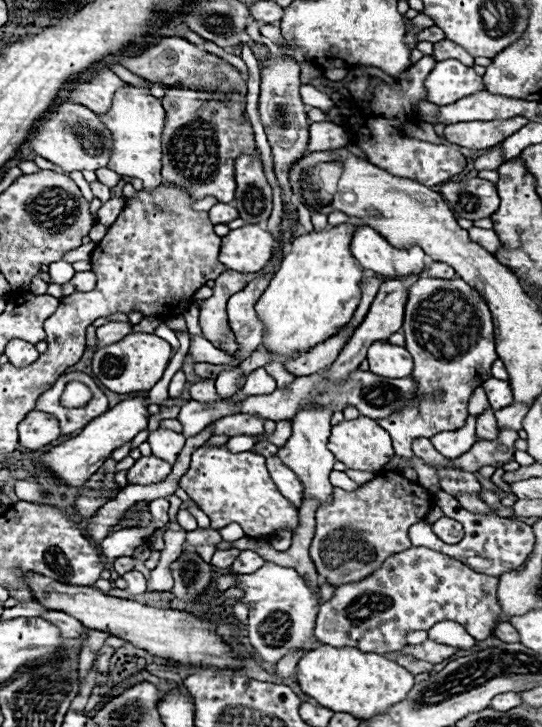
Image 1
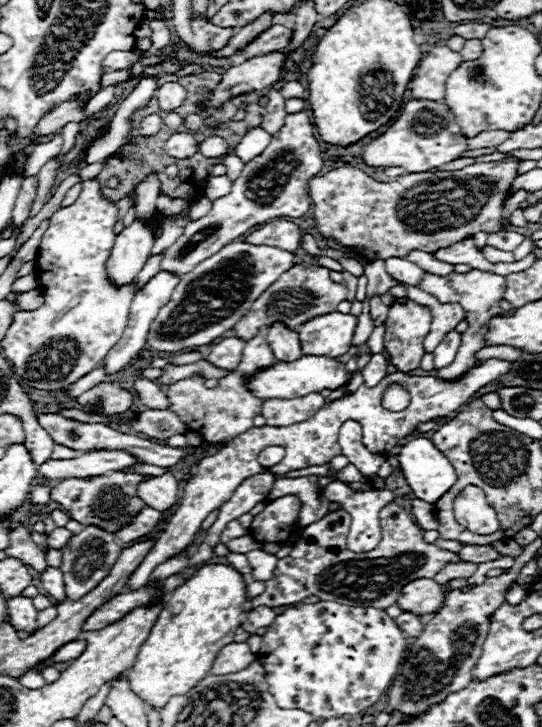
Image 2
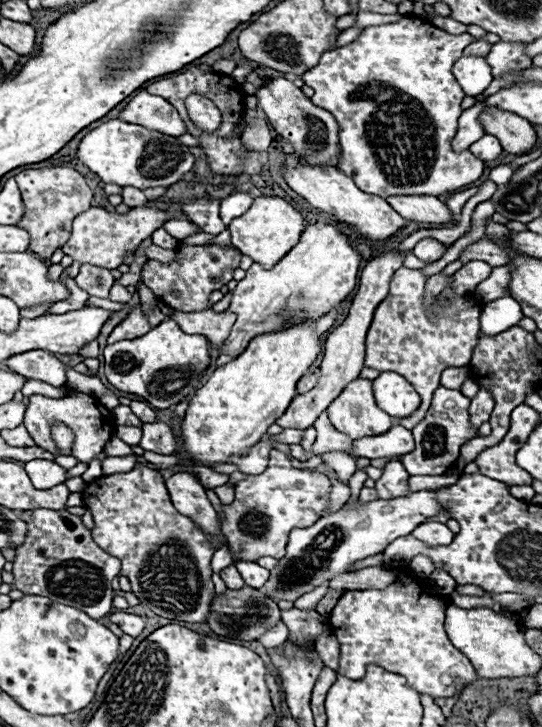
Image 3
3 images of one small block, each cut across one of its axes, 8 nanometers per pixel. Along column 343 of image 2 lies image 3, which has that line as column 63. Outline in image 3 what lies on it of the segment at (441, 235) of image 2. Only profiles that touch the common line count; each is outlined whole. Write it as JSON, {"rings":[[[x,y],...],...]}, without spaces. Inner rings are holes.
{"rings":[[[62,166],[38,168],[38,170],[30,168],[30,170],[22,170],[14,178],[20,186],[24,208],[26,208],[24,218],[18,226],[30,232],[30,238],[32,238],[30,250],[42,258],[50,258],[70,238],[74,216],[90,208],[92,190],[88,188],[86,180],[76,170],[62,168]]]}

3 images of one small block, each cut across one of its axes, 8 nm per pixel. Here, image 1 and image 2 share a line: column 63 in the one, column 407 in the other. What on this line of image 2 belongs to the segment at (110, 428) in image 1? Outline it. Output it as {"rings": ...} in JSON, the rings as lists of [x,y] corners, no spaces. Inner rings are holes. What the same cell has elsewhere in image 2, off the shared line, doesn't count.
{"rings":[[[428,438],[404,444],[398,462],[414,496],[428,504],[436,504],[456,484],[456,470],[450,460]]]}

